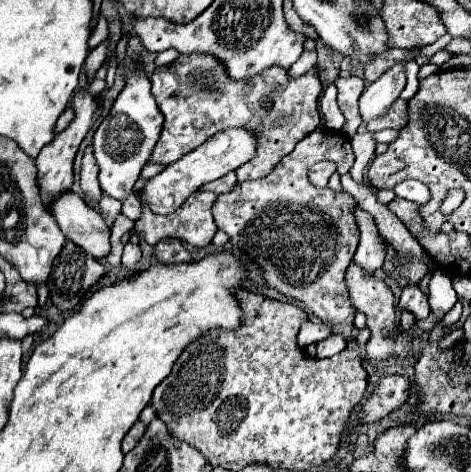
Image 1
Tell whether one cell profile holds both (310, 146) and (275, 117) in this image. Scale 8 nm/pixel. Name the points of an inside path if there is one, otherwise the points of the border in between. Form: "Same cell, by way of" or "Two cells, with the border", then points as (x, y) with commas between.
Two cells, with the border (264, 179), (274, 171), (274, 168), (285, 158), (285, 155), (289, 155), (295, 149), (301, 139), (304, 139), (309, 133), (320, 128)

